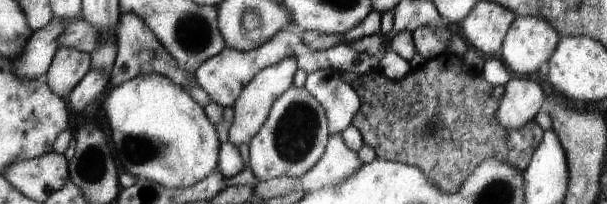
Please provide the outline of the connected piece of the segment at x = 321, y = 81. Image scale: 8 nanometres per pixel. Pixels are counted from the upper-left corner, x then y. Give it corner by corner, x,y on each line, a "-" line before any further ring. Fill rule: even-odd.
328,68
308,73
302,87
311,96
314,96
324,108
329,135
341,134
352,125
354,116
360,110
361,100
357,93
341,78
340,72

